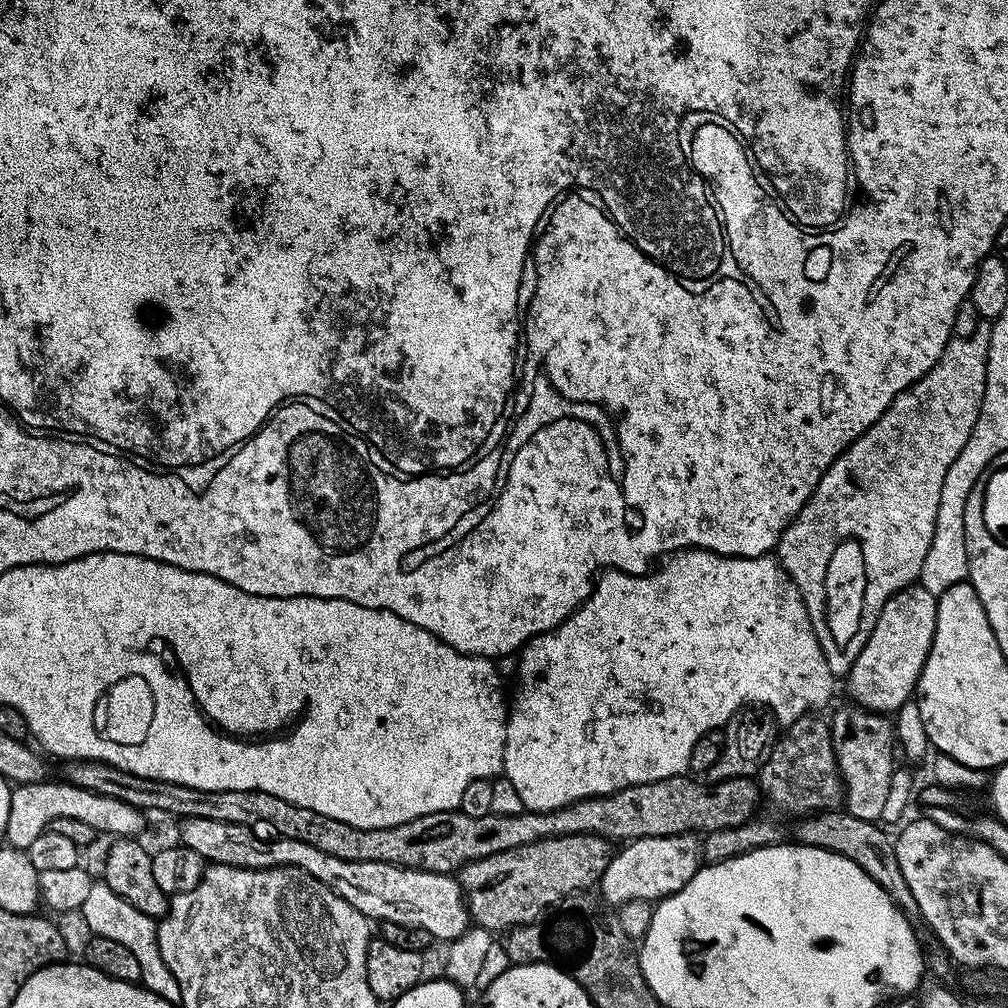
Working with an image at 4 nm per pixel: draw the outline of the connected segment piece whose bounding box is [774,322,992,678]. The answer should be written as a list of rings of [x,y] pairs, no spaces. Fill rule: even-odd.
[[[981,322],[978,330],[968,332],[962,336],[953,336],[947,346],[942,350],[938,362],[920,380],[916,380],[902,394],[890,402],[890,406],[862,435],[850,445],[838,459],[828,467],[826,474],[818,482],[818,486],[810,494],[808,501],[802,506],[802,510],[786,526],[784,533],[780,535],[780,543],[776,545],[774,552],[778,557],[788,577],[796,583],[802,598],[806,602],[806,610],[810,614],[810,622],[818,642],[822,646],[822,654],[826,654],[826,666],[830,666],[833,677],[847,677],[854,658],[866,646],[866,640],[874,630],[878,621],[879,612],[886,606],[887,600],[896,592],[908,585],[917,583],[920,579],[922,562],[926,562],[926,550],[930,550],[930,541],[934,539],[934,522],[938,518],[938,497],[942,495],[942,482],[946,482],[946,470],[958,454],[962,454],[962,446],[970,438],[970,430],[974,430],[974,422],[978,422],[978,414],[982,410],[982,398],[986,394],[986,362],[990,354],[991,323]]]

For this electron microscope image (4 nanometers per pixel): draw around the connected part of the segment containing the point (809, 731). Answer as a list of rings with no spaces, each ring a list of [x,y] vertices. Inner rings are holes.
[[[820,714],[798,718],[783,729],[784,737],[772,748],[772,753],[760,768],[760,791],[776,808],[789,812],[792,818],[803,818],[813,812],[832,810],[841,803],[842,781],[836,751],[832,745],[829,721]]]

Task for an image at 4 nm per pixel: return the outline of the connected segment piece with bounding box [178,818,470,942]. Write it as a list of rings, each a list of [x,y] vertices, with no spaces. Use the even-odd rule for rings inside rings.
[[[190,818],[181,819],[179,843],[185,848],[194,850],[208,864],[226,864],[239,868],[277,868],[278,866],[290,866],[306,870],[318,882],[330,886],[334,894],[346,898],[354,910],[367,916],[372,922],[394,922],[404,927],[422,927],[432,935],[433,941],[451,942],[461,936],[470,926],[468,906],[464,903],[464,891],[460,888],[459,879],[455,875],[443,872],[423,872],[413,868],[399,868],[386,862],[346,862],[342,858],[333,858],[330,854],[322,854],[315,846],[307,842],[298,842],[294,838],[282,838],[281,840],[263,840],[254,834],[246,826],[238,826],[234,822],[214,822],[214,818]]]

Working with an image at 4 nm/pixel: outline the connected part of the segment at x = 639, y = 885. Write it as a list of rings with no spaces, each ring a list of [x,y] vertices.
[[[683,832],[677,836],[663,836],[662,838],[629,840],[621,848],[624,849],[621,852],[619,849],[613,855],[612,861],[606,866],[606,870],[598,881],[599,895],[608,906],[634,902],[634,898],[659,902],[665,896],[673,896],[678,890],[682,890],[682,886],[686,886],[690,882],[690,878],[694,878],[694,874],[699,872],[702,867],[702,840],[699,835],[691,832]]]

